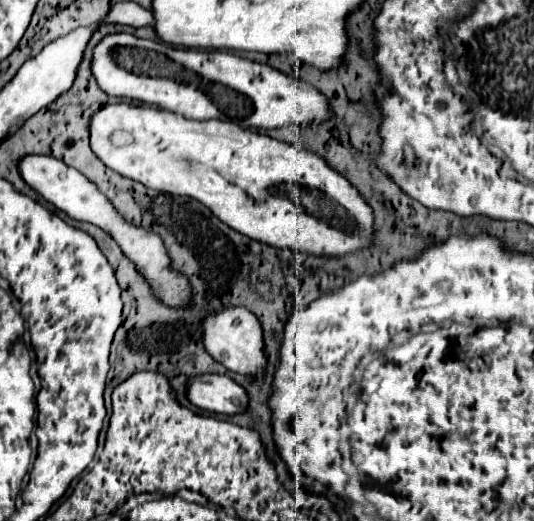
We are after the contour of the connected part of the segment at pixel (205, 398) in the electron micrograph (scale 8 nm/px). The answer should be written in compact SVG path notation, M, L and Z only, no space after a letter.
M206 373L190 377L186 383L186 397L192 405L220 415L242 413L248 407L246 391L228 375Z

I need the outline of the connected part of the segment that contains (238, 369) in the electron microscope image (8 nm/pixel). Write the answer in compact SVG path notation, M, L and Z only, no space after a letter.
M226 307L206 315L202 319L202 343L204 349L214 357L214 361L240 375L258 375L262 365L266 363L262 327L256 315L244 307Z

